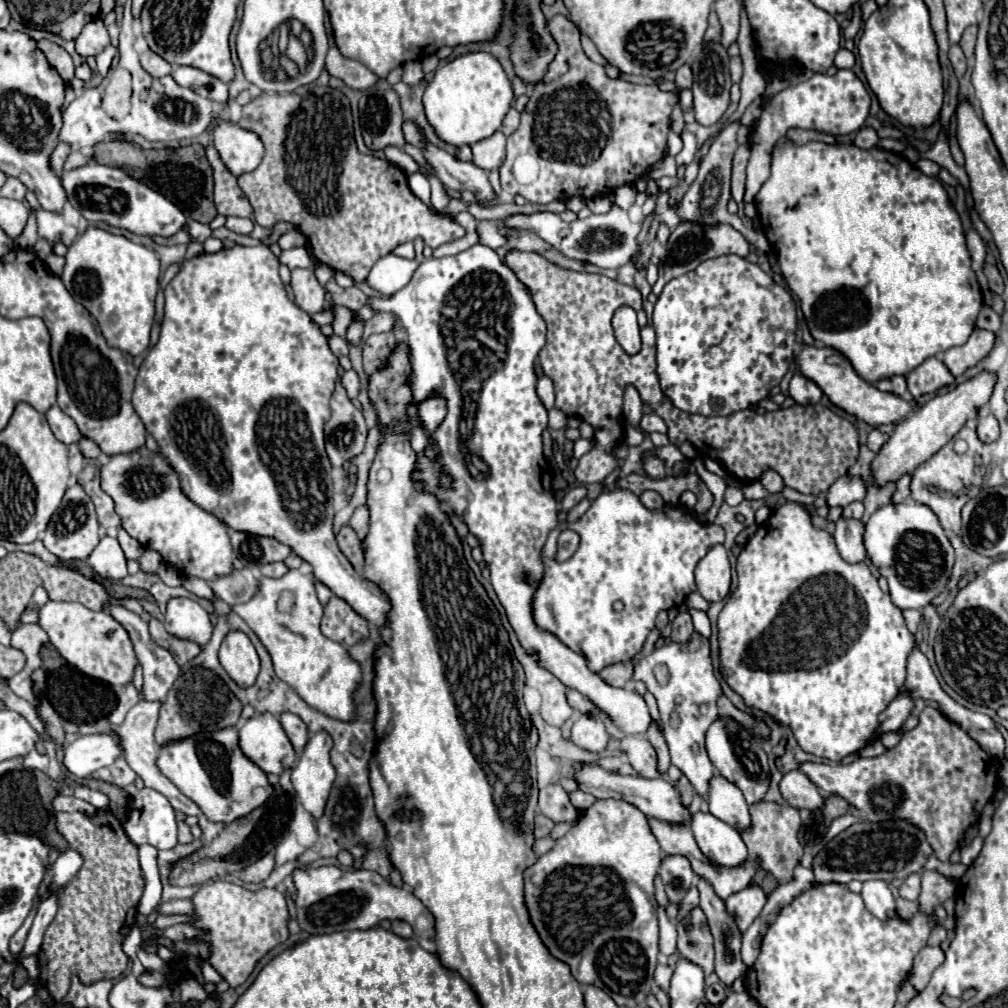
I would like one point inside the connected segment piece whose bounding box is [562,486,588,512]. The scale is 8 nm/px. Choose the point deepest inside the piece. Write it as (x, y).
(573, 496)

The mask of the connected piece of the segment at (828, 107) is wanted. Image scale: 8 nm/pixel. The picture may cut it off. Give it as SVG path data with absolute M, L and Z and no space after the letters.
M838 70L834 76L826 74L814 74L810 80L800 82L796 86L788 86L780 90L776 96L764 102L762 114L752 130L750 138L750 162L746 168L746 198L744 202L752 202L754 196L760 192L762 184L768 180L770 174L770 162L774 146L780 138L786 136L790 128L802 128L802 130L818 130L832 136L844 136L850 132L856 132L864 126L870 110L870 96L864 88L864 84L856 78L852 70Z

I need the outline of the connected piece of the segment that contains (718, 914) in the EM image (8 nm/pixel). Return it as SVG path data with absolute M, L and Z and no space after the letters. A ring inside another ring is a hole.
M698 880L700 890L700 908L704 910L716 948L716 966L714 972L724 986L732 986L734 980L746 978L748 966L740 954L740 932L734 924L734 918L726 914L724 902L712 892L712 886L706 880Z

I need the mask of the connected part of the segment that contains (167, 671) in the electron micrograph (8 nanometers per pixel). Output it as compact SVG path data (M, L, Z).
M108 606L108 612L128 630L134 644L136 656L144 670L144 698L146 700L164 700L176 678L180 676L180 666L174 656L152 642L148 636L148 624L140 620L134 612L128 612L120 606Z

